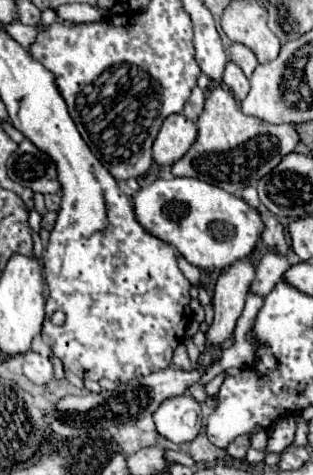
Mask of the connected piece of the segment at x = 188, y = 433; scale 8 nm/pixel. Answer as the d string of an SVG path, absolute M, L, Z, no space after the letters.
M194 397L166 399L154 411L156 431L172 443L184 445L196 439L202 427L202 405Z

